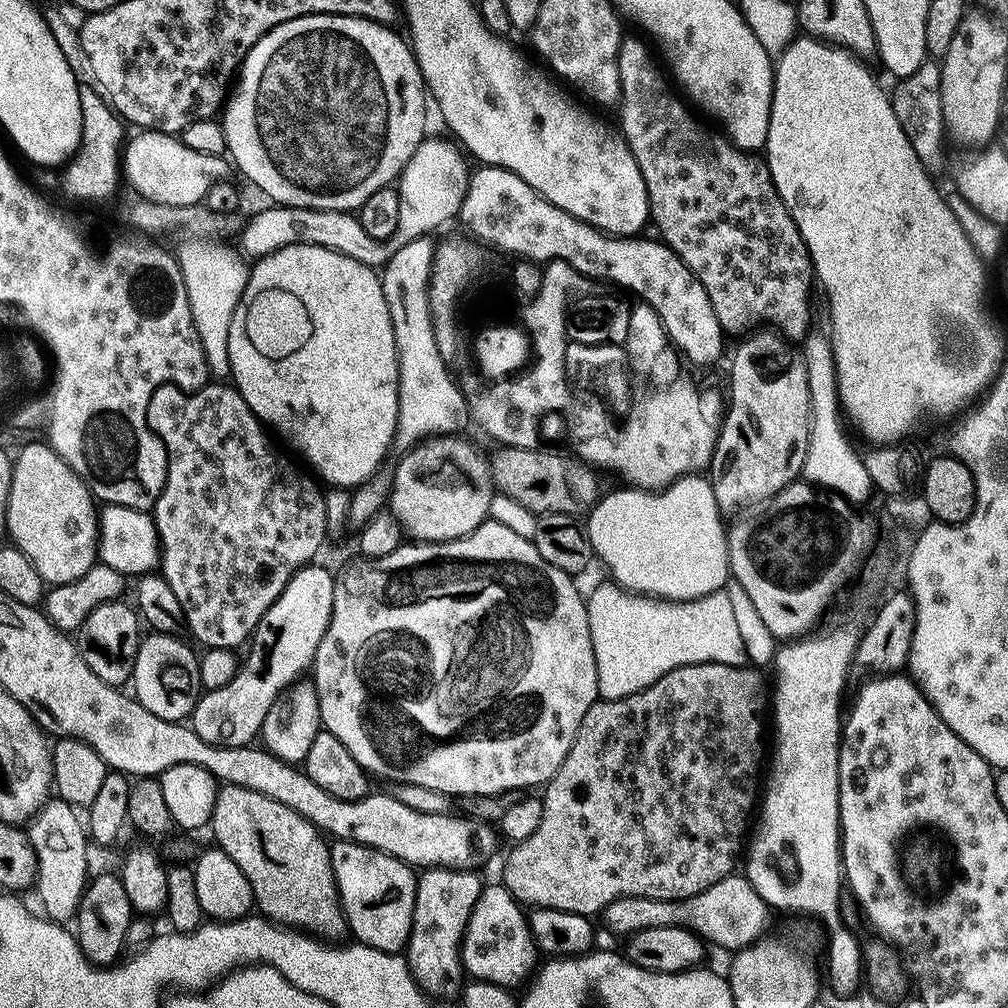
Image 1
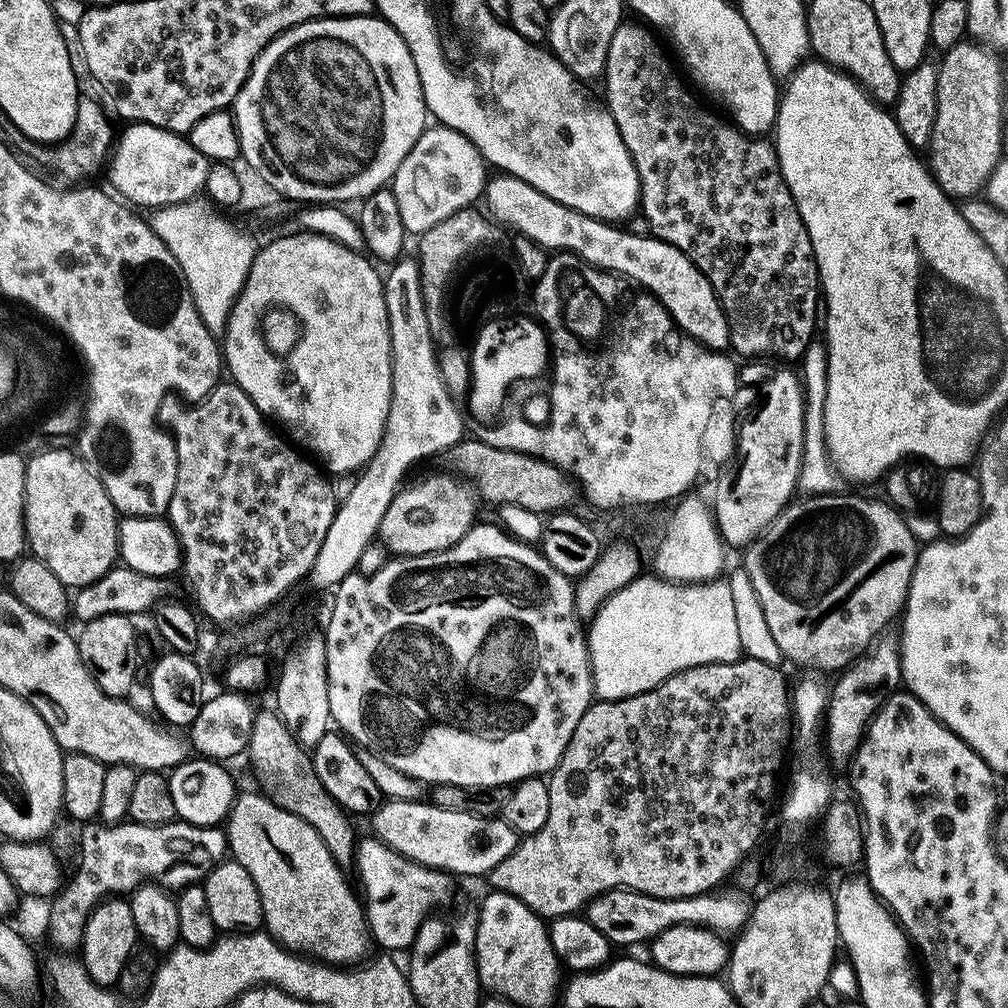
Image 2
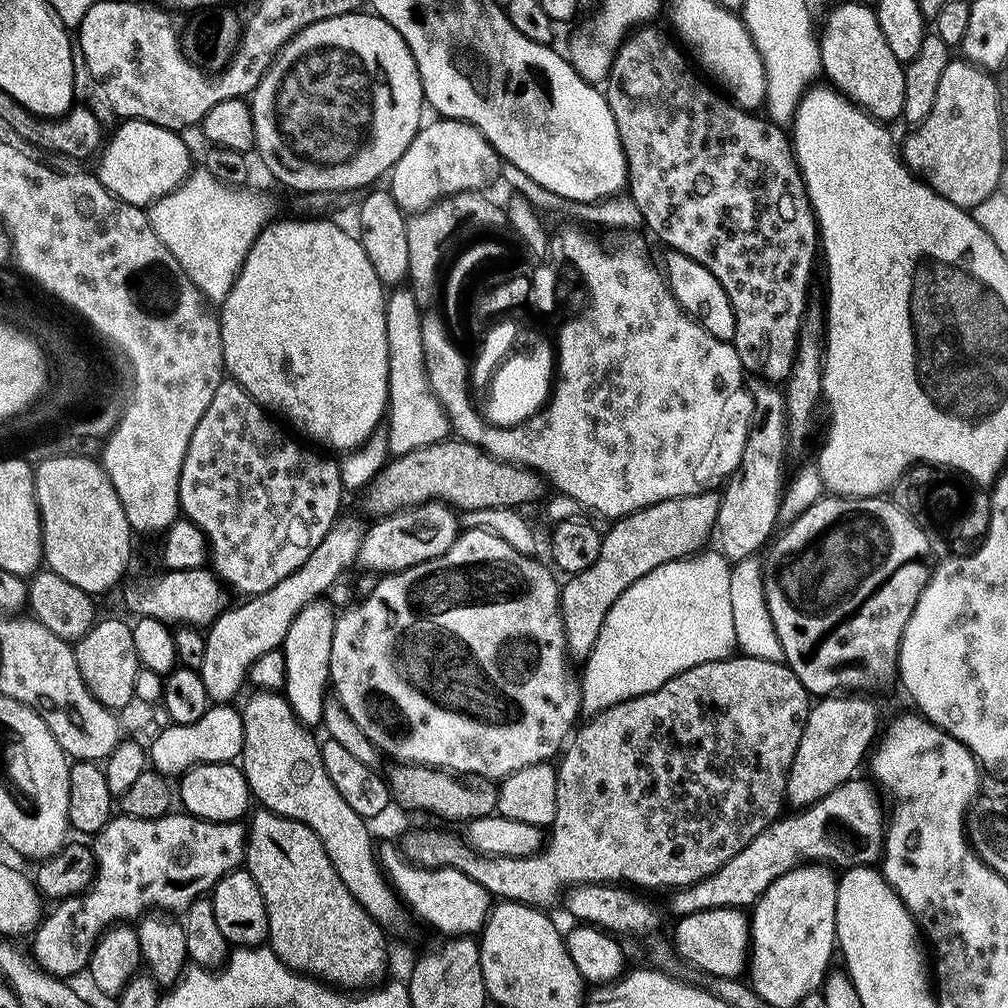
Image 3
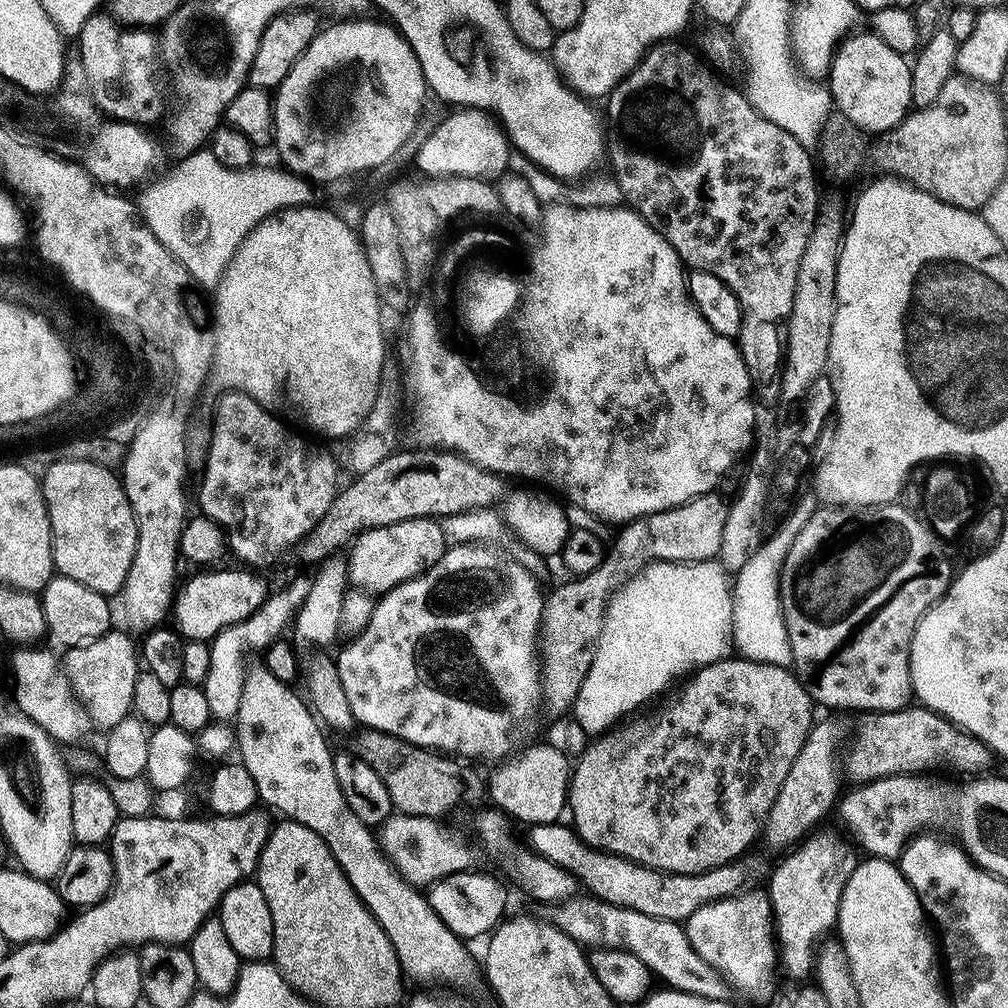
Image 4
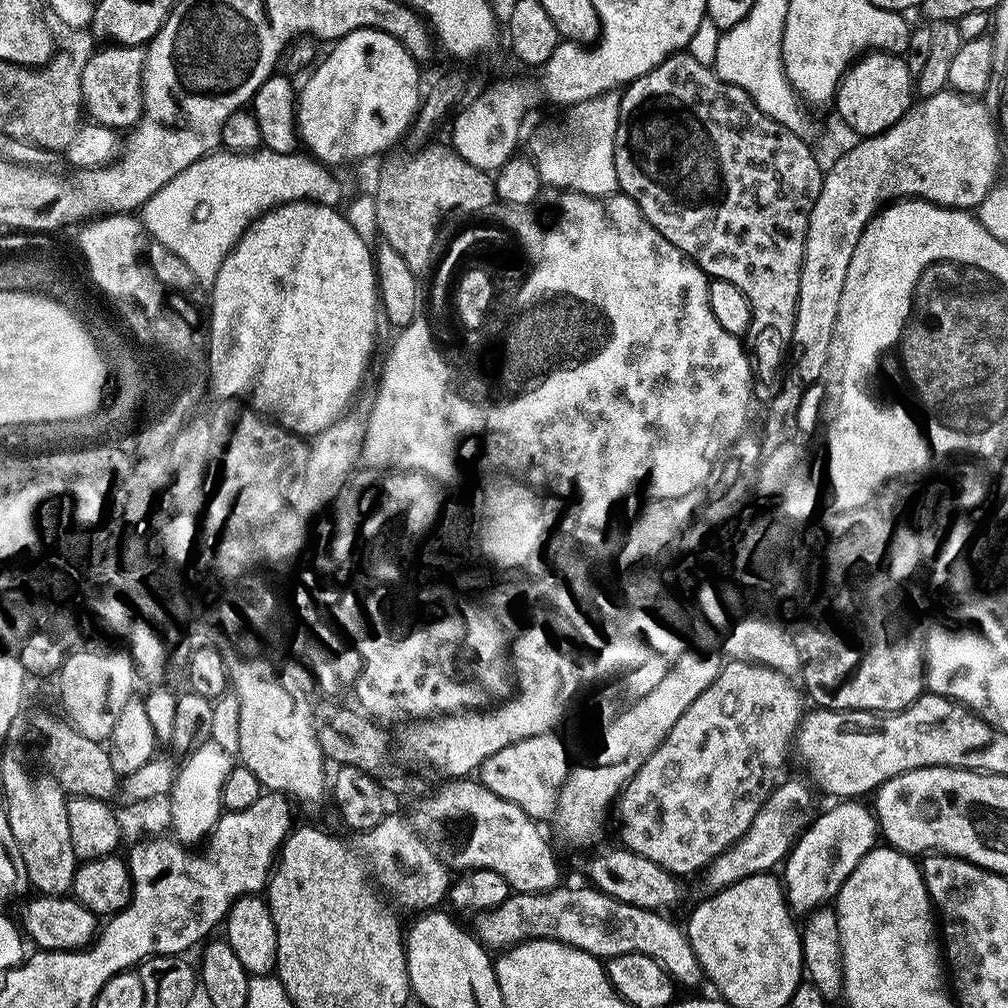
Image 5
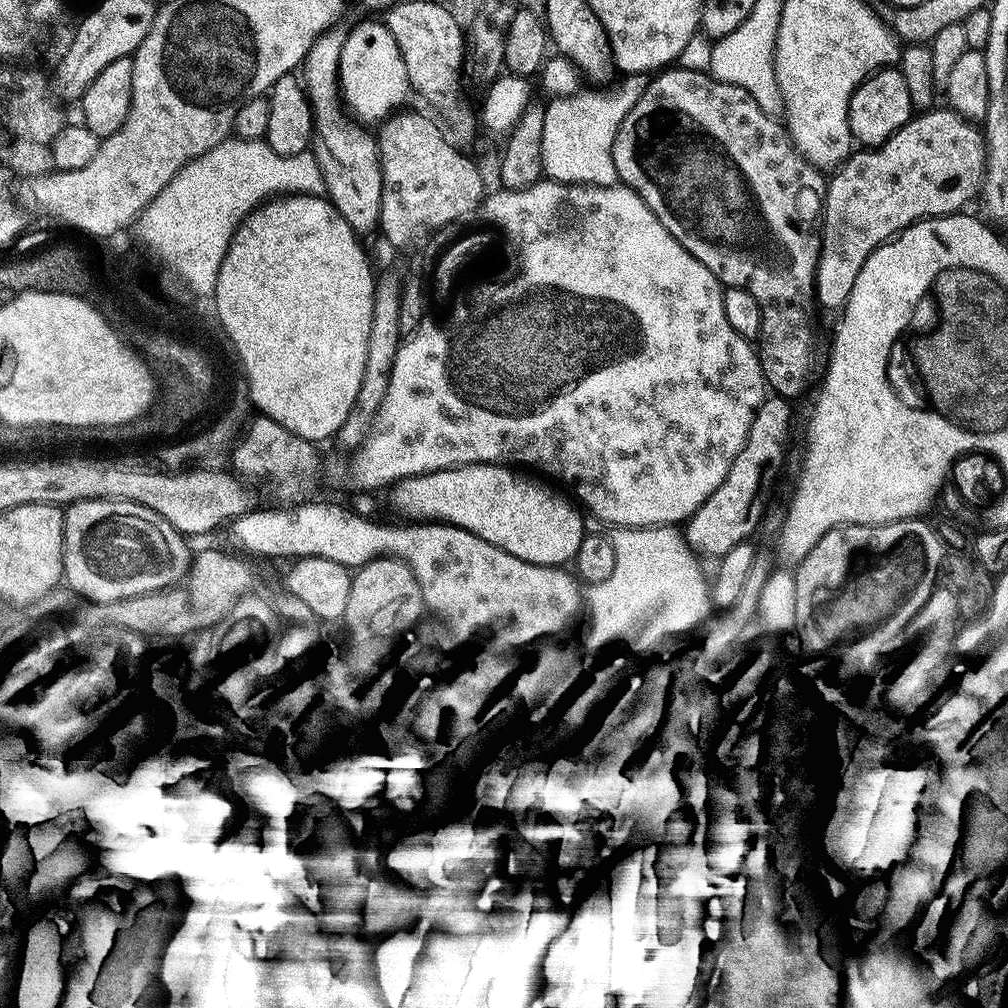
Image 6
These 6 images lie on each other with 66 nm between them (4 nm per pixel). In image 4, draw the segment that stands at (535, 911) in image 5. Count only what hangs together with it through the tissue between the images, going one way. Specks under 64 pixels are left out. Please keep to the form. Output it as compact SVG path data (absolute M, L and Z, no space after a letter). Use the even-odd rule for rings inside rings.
M573 898L555 905L554 923L561 928L571 940L581 946L596 948L620 948L623 952L634 954L652 972L661 985L674 992L694 994L698 998L710 998L718 1002L732 1002L738 993L727 978L694 946L690 946L690 938L684 924L666 922L666 918L650 918L650 914L638 914L638 910L619 908L597 898L580 900Z

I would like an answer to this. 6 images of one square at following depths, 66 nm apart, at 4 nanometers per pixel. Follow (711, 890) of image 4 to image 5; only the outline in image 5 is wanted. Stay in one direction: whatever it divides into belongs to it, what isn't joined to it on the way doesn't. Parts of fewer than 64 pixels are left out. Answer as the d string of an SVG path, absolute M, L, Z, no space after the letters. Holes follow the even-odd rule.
M615 846L606 852L600 852L588 864L588 876L591 887L605 892L618 902L626 902L630 906L648 908L651 912L660 912L672 908L684 896L681 877L673 876L662 866L650 862L650 858L642 858L642 854L634 854L629 848Z

